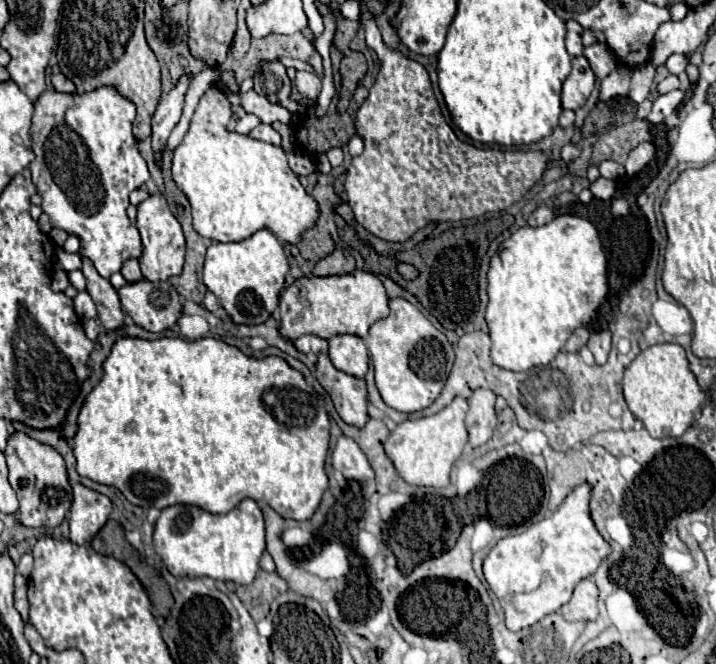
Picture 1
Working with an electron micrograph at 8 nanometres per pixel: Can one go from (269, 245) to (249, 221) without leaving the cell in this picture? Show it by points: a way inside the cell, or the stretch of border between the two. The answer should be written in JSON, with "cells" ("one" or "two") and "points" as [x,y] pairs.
{"cells":"two","points":[[211,242],[242,242],[259,232],[259,230],[269,230],[284,244]]}

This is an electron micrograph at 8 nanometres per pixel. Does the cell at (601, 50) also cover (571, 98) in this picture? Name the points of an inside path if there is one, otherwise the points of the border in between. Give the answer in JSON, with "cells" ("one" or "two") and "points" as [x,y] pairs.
{"cells":"two","points":[[583,55],[585,55],[585,58],[587,58],[587,60],[589,61],[589,64],[591,65],[593,72],[596,74],[596,79],[598,81]]}

